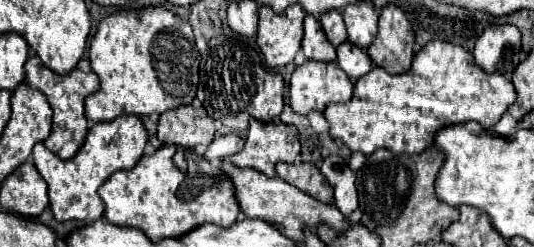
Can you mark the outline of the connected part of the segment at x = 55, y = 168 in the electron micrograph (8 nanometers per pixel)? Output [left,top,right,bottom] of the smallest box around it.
[33,115,147,223]

